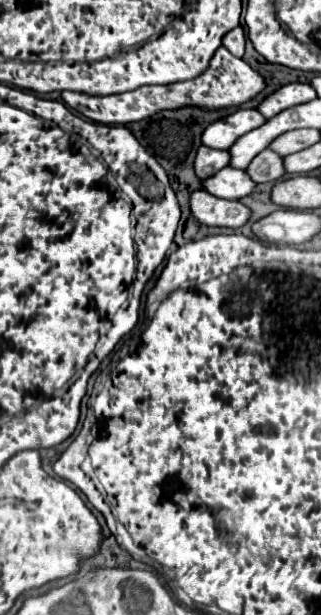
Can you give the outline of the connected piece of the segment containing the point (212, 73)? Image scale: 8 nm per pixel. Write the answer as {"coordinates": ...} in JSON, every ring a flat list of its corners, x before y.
{"coordinates":[[223,46,215,52,211,58,209,68,197,76,195,80,179,82,179,84,165,84,165,86,141,86,131,92,113,94,113,96,91,96,83,92,61,92,61,98,77,110,81,116,99,122,99,124,129,124,139,122,145,118,151,118,157,112,163,110,179,110,179,108,203,108,203,110,225,110,225,108,239,108,259,96,265,90,265,80,259,72,255,72,249,64,245,64,241,58,231,56,229,50]]}

